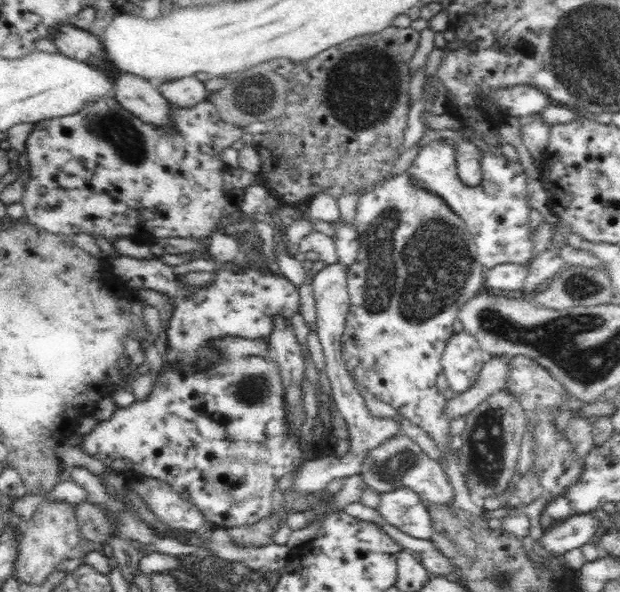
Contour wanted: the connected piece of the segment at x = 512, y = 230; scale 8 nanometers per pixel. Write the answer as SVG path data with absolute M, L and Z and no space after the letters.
M433 139L419 148L416 159L407 169L411 181L415 185L423 187L435 193L449 205L455 214L463 218L475 241L478 262L485 268L493 268L498 264L515 263L529 264L533 258L533 233L530 230L529 212L531 212L530 198L526 183L526 174L523 167L517 161L507 160L503 154L493 154L489 151L483 152L480 158L482 180L479 186L467 186L457 172L457 159L455 159L455 148L453 144L447 143L447 139Z

